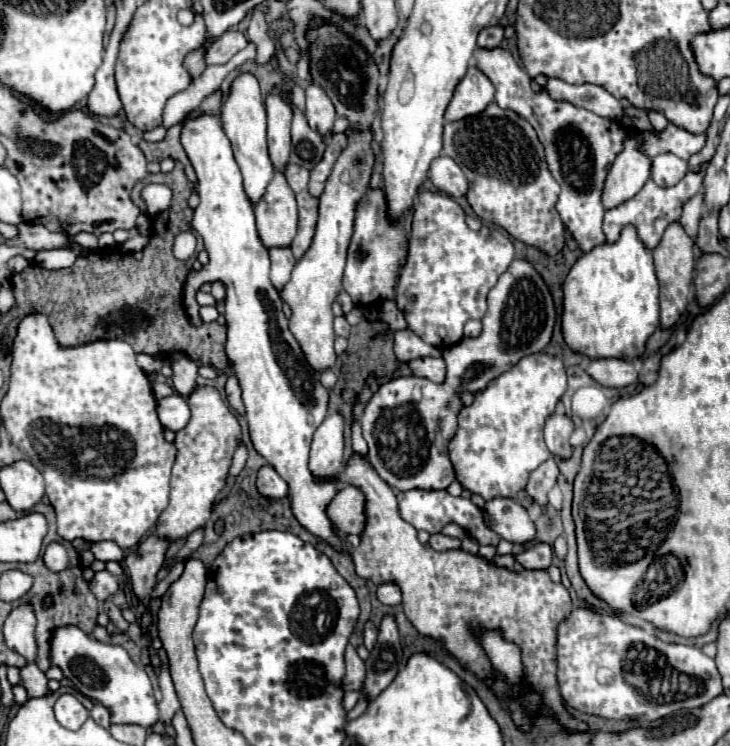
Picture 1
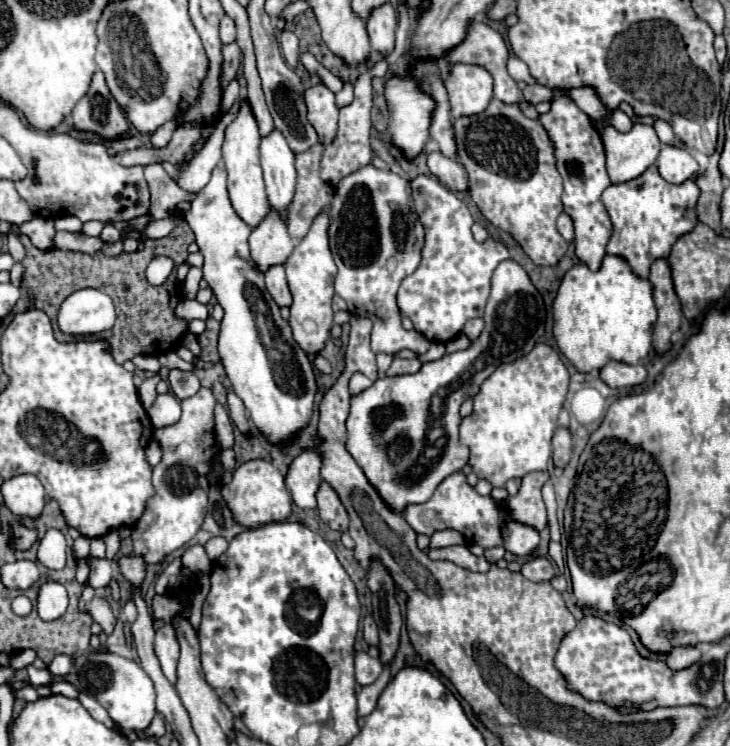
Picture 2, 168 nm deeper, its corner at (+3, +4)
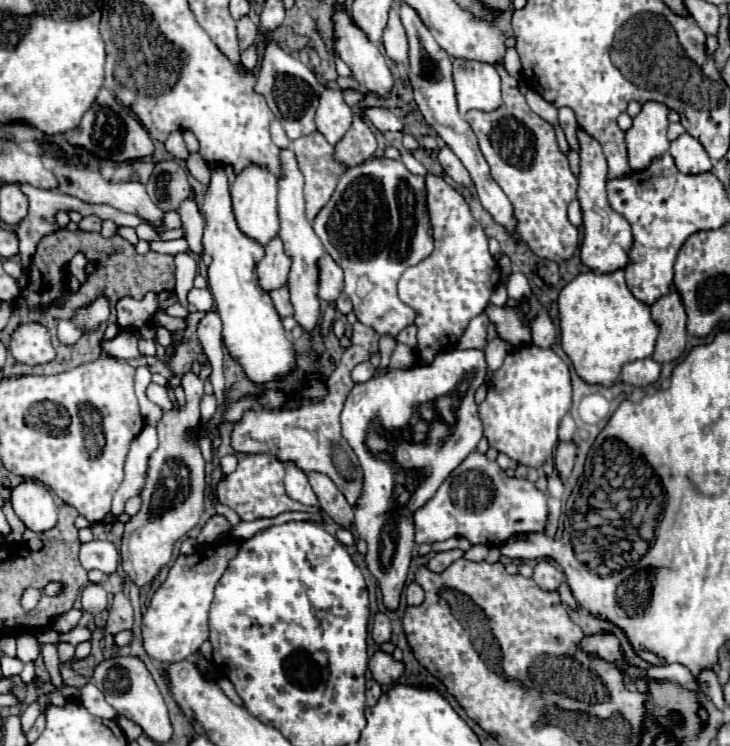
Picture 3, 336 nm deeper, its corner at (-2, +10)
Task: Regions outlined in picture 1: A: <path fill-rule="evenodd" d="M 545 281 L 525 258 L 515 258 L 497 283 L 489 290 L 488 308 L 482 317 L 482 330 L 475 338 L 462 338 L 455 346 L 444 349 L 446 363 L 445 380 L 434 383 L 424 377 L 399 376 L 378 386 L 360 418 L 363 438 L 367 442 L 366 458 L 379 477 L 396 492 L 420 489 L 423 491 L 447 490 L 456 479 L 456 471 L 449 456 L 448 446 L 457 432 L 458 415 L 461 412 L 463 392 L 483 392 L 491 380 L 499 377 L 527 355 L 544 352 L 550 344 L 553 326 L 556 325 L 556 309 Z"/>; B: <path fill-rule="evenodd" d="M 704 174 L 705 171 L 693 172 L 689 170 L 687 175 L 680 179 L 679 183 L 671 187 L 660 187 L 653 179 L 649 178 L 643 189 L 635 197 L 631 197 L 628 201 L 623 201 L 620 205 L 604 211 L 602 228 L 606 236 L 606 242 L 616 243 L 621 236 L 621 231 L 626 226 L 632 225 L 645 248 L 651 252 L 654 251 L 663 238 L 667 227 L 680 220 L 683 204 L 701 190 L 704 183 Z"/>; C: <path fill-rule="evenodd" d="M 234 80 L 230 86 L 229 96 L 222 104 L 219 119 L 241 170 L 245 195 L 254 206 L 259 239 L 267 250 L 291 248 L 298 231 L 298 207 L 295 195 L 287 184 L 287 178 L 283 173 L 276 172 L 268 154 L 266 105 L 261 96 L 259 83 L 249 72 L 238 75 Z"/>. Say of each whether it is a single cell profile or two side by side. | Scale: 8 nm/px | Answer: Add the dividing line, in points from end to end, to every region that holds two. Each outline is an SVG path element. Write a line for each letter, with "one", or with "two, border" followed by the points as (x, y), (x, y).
A: one
B: one
C: two, border (275, 171), (260, 199), (253, 205)

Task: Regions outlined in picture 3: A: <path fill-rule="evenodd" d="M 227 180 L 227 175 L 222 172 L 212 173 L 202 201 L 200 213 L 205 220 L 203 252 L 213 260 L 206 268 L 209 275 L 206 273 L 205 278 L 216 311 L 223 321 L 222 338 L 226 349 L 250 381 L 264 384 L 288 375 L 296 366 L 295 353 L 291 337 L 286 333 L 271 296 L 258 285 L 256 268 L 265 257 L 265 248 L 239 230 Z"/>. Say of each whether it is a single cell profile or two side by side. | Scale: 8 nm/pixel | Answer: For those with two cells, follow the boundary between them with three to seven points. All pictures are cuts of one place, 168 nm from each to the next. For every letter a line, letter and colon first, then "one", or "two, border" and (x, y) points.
A: one

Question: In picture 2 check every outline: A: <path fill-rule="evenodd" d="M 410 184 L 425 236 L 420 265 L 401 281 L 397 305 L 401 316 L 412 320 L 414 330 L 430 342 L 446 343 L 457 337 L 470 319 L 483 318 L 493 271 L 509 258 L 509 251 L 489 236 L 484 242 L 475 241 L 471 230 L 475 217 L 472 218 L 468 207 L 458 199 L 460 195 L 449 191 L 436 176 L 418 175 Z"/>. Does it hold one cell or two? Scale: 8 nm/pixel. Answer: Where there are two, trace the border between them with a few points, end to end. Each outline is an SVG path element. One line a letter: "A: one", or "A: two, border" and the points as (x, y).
A: one

